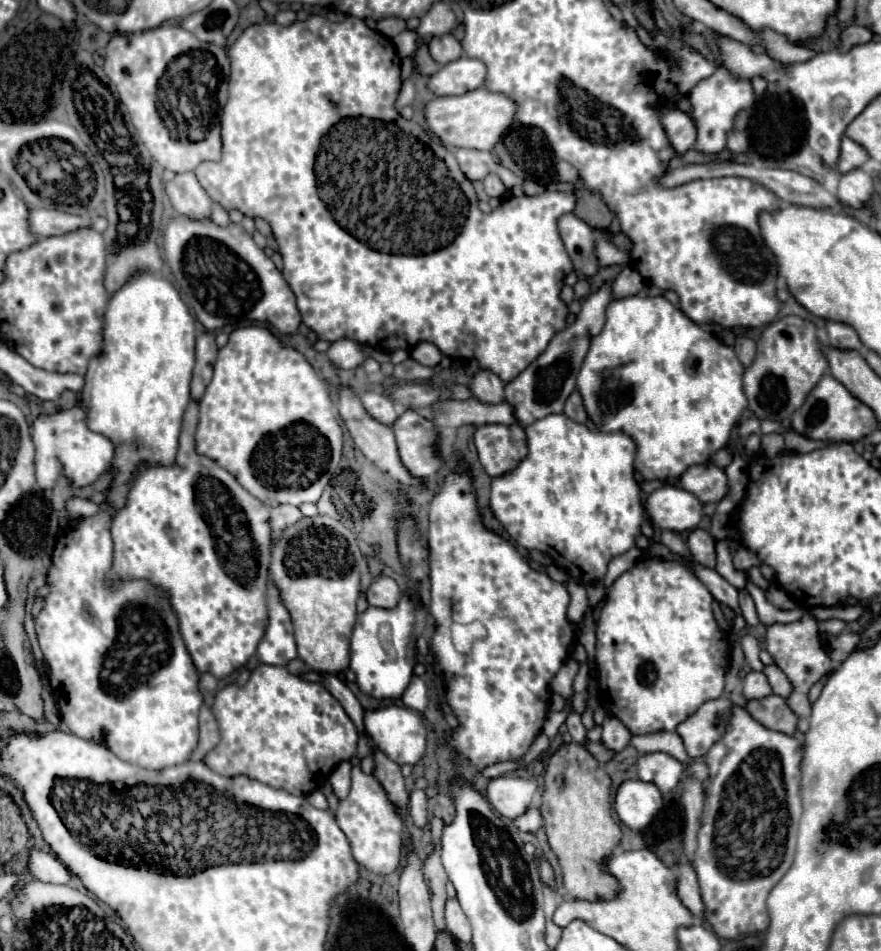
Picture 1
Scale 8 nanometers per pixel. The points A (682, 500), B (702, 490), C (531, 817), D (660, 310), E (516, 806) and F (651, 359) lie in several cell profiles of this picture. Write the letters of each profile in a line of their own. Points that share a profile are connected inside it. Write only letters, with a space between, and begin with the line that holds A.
A
B
C
D F
E

